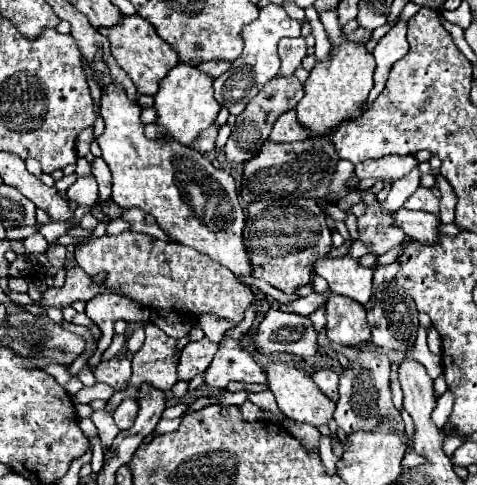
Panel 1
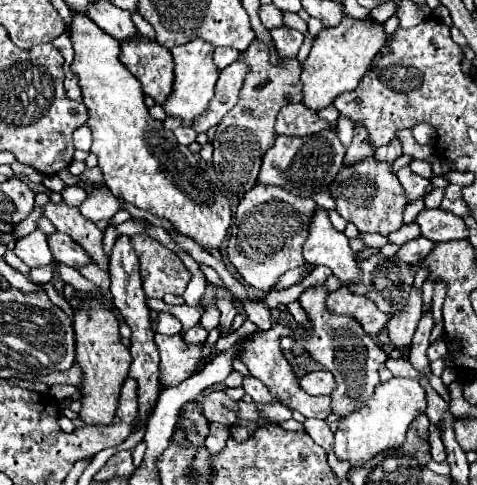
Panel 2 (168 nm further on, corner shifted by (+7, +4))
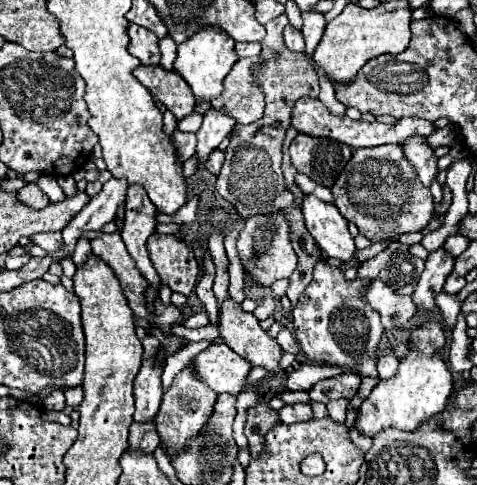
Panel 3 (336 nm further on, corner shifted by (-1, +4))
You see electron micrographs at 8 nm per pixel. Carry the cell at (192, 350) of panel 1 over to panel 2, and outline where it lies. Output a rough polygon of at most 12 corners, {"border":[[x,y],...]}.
{"border":[[200,324],[184,334],[184,342],[200,346],[206,342],[206,332]]}

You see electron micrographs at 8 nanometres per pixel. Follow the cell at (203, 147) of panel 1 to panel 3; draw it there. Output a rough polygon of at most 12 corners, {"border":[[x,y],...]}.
{"border":[[172,134],[180,162],[194,156],[196,134]]}

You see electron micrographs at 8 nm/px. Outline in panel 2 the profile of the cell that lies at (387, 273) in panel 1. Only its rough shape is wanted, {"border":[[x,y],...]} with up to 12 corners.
{"border":[[426,238],[402,244],[396,252],[412,264],[420,256],[426,256],[432,242]]}

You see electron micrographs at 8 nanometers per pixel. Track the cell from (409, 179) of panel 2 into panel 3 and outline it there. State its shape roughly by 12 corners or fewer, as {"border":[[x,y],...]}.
{"border":[[410,136],[402,148],[420,182],[430,186],[438,158],[426,138]]}

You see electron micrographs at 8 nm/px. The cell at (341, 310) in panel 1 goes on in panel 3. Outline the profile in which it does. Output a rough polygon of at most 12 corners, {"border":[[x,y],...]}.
{"border":[[382,280],[366,292],[384,328],[404,328],[418,312],[412,296]]}

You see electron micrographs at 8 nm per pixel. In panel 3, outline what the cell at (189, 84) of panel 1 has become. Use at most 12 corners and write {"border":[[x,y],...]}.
{"border":[[222,28],[178,46],[174,70],[212,100],[238,60]]}

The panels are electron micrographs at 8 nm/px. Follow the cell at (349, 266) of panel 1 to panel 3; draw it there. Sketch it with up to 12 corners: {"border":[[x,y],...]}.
{"border":[[302,198],[314,242],[332,258],[352,260],[348,222],[332,202]]}

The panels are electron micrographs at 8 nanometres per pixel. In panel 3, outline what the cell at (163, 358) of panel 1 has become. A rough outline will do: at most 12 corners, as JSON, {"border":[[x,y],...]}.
{"border":[[224,342],[192,360],[212,390],[238,396],[252,364]]}

